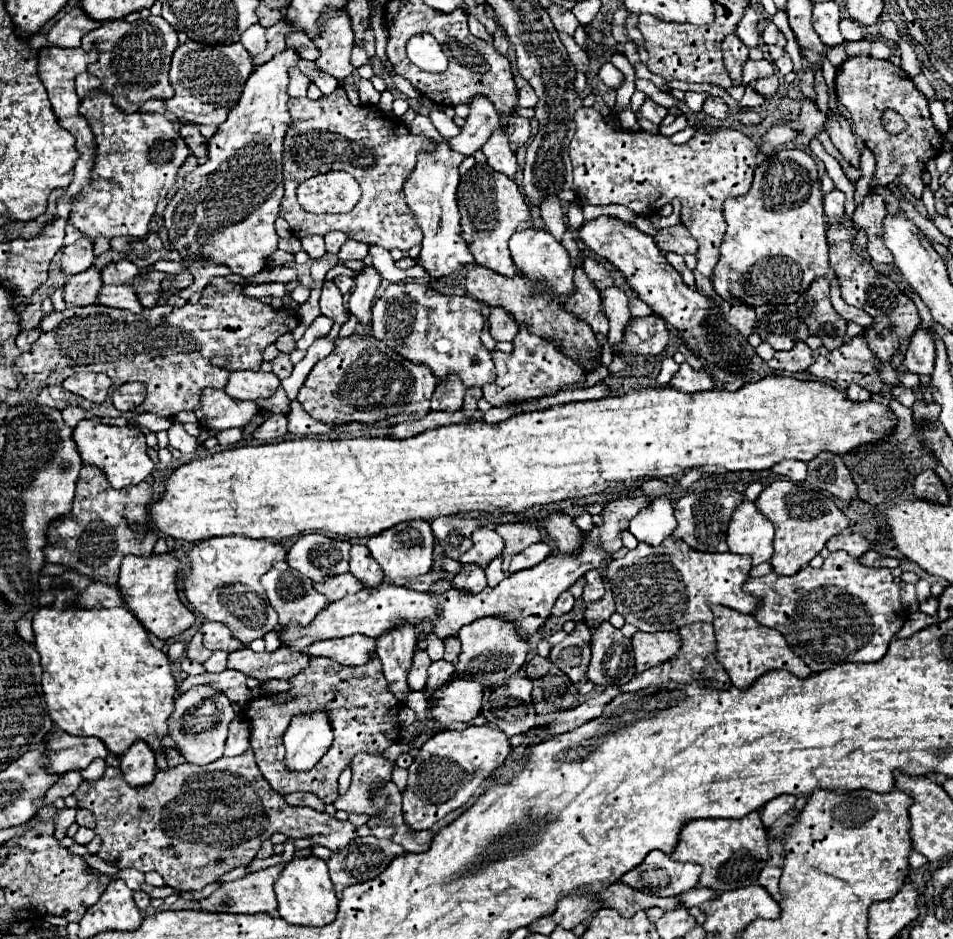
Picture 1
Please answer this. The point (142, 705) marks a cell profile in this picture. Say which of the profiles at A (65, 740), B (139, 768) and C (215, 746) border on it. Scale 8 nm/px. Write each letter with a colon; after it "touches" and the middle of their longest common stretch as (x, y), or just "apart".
A: touches (84, 735)
B: touches (138, 741)
C: touches (170, 713)

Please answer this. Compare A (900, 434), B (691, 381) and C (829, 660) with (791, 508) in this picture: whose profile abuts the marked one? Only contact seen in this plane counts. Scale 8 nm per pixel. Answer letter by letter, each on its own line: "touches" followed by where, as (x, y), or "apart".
A: apart
B: apart
C: touches (788, 575)

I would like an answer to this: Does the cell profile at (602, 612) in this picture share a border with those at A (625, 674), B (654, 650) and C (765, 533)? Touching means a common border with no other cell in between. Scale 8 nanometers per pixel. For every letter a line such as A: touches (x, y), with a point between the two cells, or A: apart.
A: touches (599, 624)
B: apart
C: apart

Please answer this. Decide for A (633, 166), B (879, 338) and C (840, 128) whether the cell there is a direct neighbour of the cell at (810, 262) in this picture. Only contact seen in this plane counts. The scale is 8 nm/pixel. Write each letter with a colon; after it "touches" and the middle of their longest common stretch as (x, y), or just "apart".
A: touches (725, 220)
B: touches (828, 248)
C: apart

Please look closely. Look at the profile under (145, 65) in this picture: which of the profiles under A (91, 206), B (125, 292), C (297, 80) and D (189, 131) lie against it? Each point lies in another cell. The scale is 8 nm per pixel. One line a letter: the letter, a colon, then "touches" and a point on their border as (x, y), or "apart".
A: touches (116, 105)
B: apart
C: apart
D: apart

